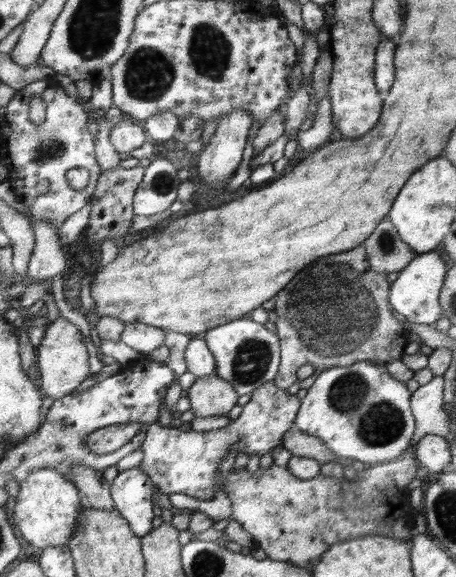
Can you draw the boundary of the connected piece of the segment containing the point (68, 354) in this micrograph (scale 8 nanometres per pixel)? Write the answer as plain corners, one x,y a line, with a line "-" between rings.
59,316
45,327
45,336
37,349
37,365
41,372
41,390
45,392
45,397
54,400
69,395
79,383
87,379
89,353
83,343
83,335
72,322

